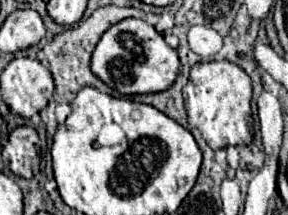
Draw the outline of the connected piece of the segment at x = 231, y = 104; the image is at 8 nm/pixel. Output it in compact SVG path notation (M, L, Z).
M226 60L198 62L192 66L188 84L182 92L190 126L196 126L200 130L202 138L212 150L226 146L246 146L252 142L252 80L240 66Z

